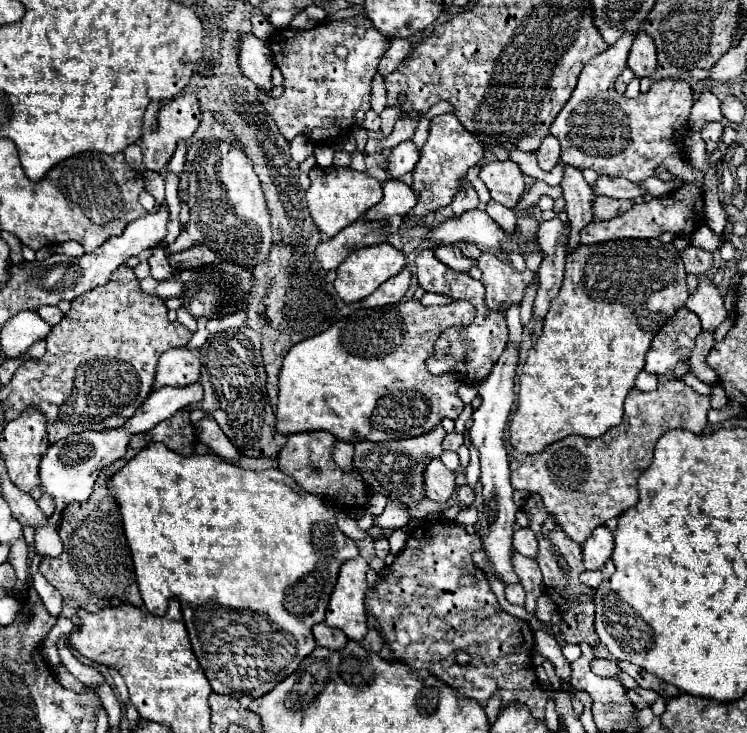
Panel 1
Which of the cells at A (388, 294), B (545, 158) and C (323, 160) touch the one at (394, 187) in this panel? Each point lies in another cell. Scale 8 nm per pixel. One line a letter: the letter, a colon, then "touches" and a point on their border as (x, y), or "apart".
A: apart
B: apart
C: apart

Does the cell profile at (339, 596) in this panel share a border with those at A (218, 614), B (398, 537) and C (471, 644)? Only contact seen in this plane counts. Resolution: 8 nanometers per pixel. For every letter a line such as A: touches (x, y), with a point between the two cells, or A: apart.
A: touches (335, 584)
B: apart
C: touches (364, 598)

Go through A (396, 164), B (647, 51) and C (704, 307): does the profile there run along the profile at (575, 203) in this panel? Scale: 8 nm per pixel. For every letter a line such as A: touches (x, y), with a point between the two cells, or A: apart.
A: apart
B: apart
C: apart

